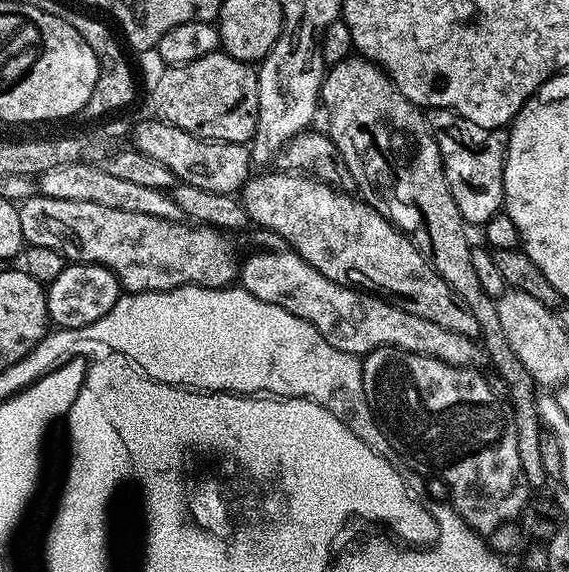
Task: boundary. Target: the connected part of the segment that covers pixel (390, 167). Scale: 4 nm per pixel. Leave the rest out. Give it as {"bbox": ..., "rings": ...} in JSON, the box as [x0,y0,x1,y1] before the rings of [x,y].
{"bbox":[320,57,550,489],"rings":[[[349,57],[331,64],[327,68],[324,76],[324,84],[320,86],[320,103],[322,104],[322,111],[328,114],[328,127],[326,126],[326,133],[334,141],[336,148],[340,150],[340,155],[344,159],[344,164],[348,167],[348,173],[351,182],[354,187],[357,187],[359,198],[365,203],[369,203],[376,212],[382,217],[386,217],[392,224],[403,231],[405,235],[411,239],[412,244],[424,254],[424,260],[436,270],[438,277],[442,277],[442,281],[446,281],[446,285],[450,285],[450,289],[454,295],[457,295],[463,303],[470,309],[470,313],[474,313],[474,317],[478,320],[480,326],[480,333],[482,338],[482,346],[487,354],[489,364],[494,368],[496,366],[497,371],[501,377],[508,382],[508,395],[512,398],[512,407],[510,414],[516,424],[516,436],[518,437],[518,461],[522,461],[522,473],[526,473],[526,481],[529,488],[536,489],[536,487],[544,487],[547,483],[550,483],[550,476],[546,473],[546,469],[542,469],[542,445],[540,444],[542,438],[542,424],[540,421],[540,415],[536,412],[535,397],[538,393],[537,384],[532,382],[530,373],[526,369],[526,365],[522,365],[522,361],[518,361],[518,357],[514,353],[514,349],[510,349],[510,345],[506,341],[506,333],[502,333],[502,321],[498,321],[498,309],[496,308],[496,299],[493,296],[488,295],[482,285],[478,282],[478,277],[474,273],[474,261],[472,260],[472,248],[473,244],[468,243],[468,235],[466,230],[466,224],[464,218],[458,213],[458,205],[454,205],[454,197],[450,193],[450,185],[446,185],[446,177],[444,176],[444,166],[442,165],[442,157],[440,156],[440,150],[436,144],[436,136],[432,134],[432,128],[429,120],[426,118],[425,112],[416,104],[403,95],[396,86],[393,85],[391,79],[388,78],[381,67],[377,67],[376,64],[371,63],[369,59],[363,57]]]}

